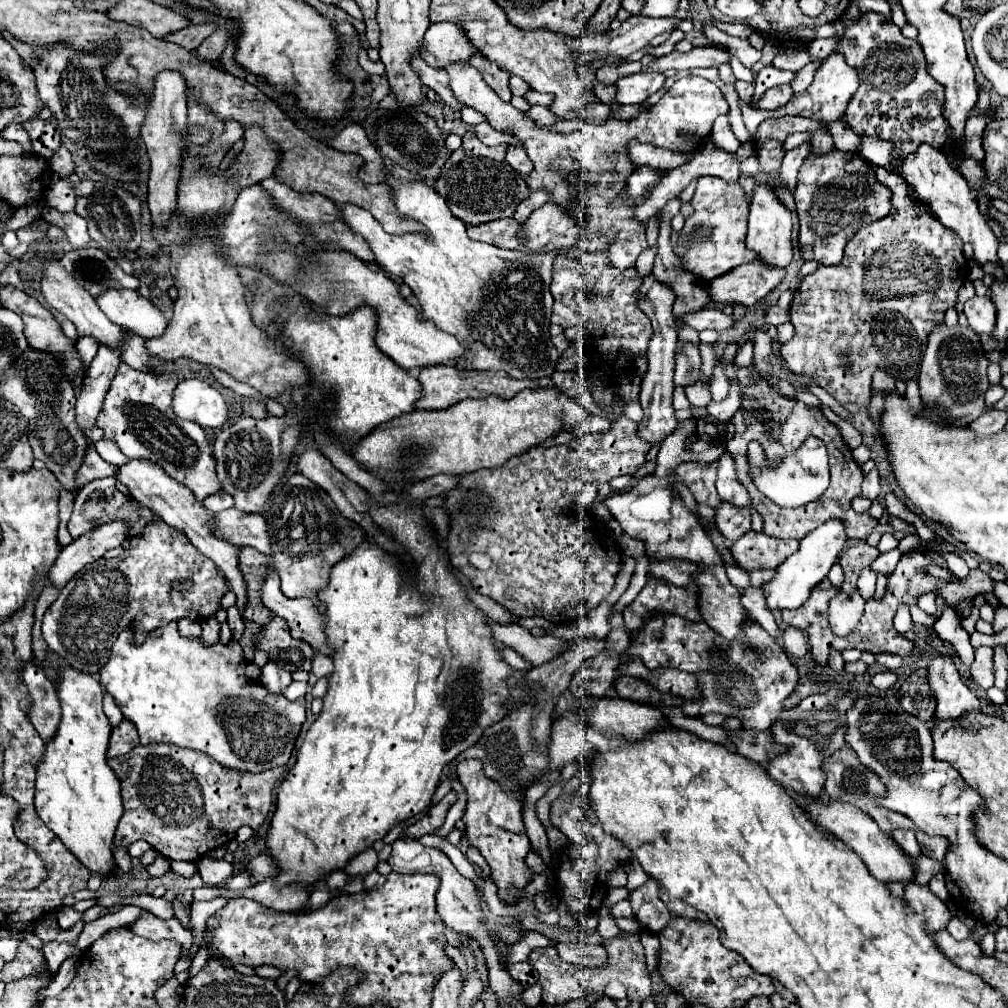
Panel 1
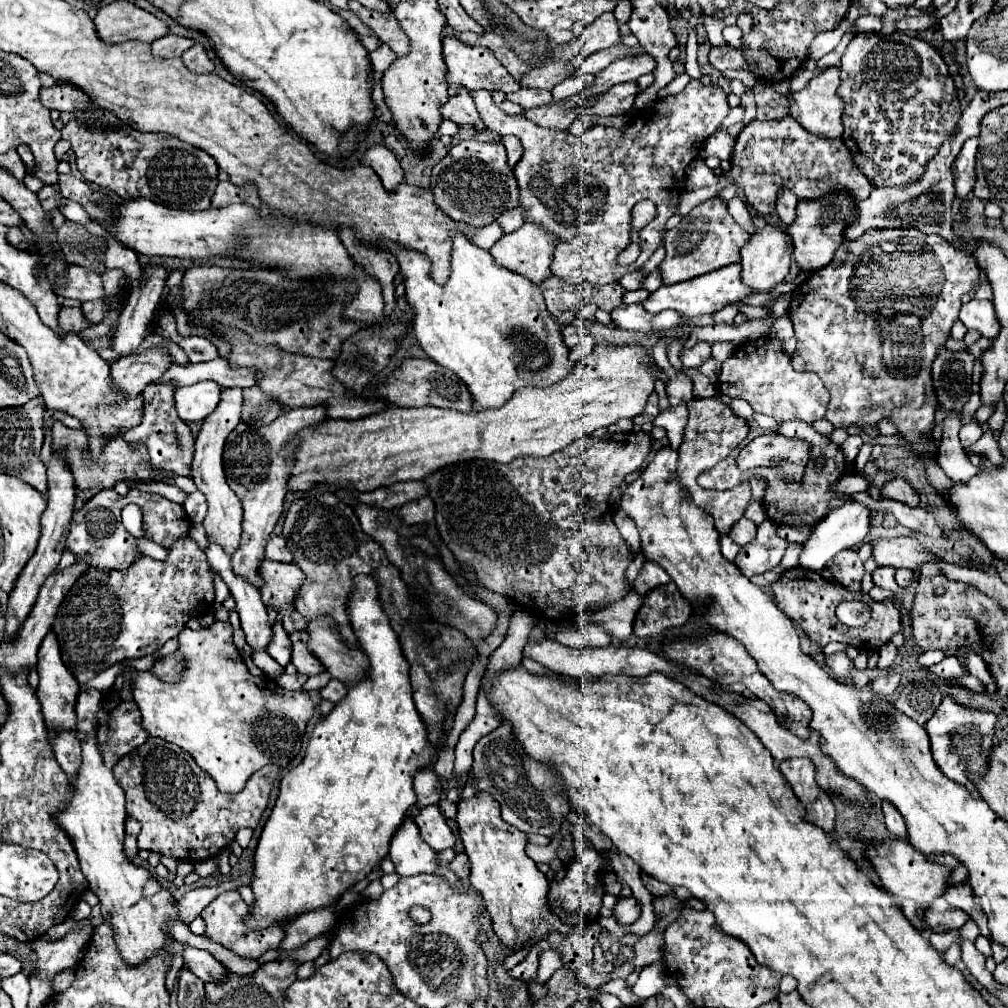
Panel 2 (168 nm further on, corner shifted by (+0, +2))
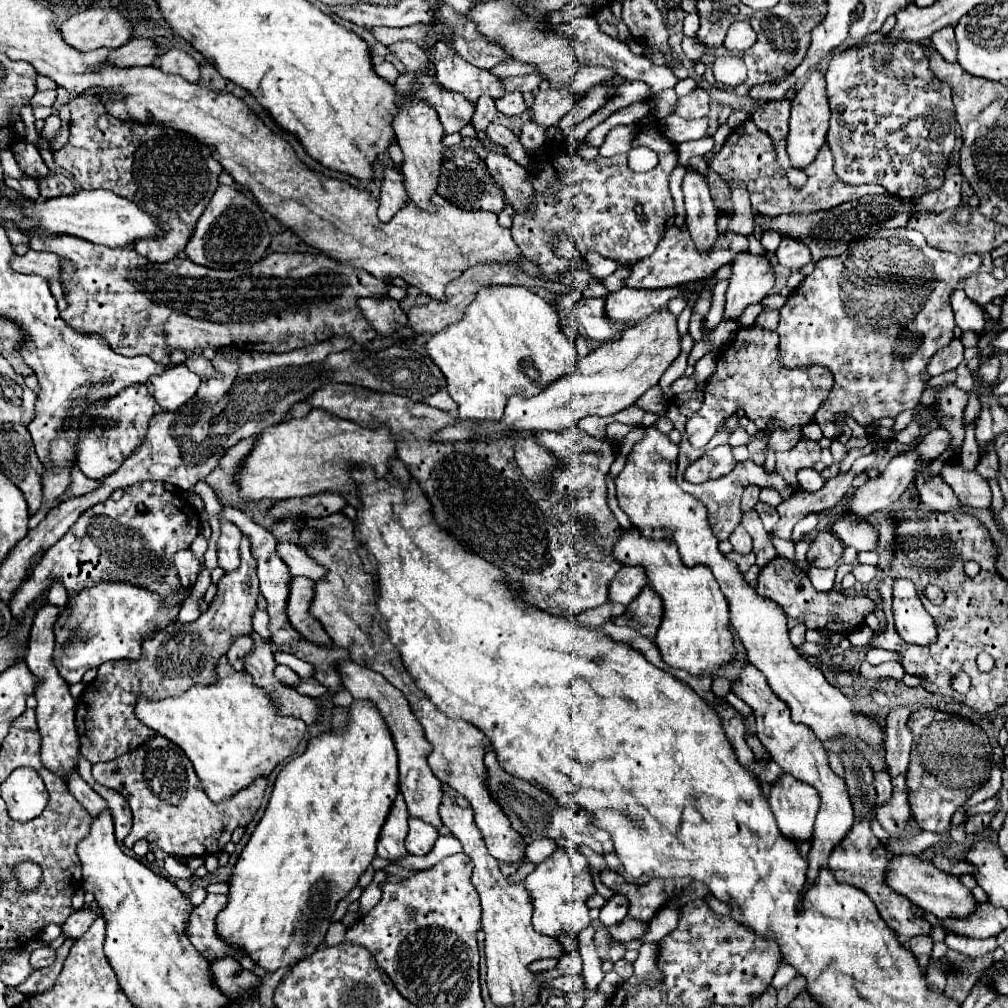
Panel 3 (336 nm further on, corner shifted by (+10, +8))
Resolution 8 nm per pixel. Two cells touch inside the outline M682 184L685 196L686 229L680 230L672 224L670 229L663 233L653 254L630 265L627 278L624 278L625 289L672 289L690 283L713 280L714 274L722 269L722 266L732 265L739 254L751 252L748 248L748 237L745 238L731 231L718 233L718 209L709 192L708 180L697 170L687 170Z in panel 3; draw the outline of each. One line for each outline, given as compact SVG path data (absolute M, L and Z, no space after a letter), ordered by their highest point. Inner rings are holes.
M687 170L682 190L685 196L686 223L691 240L697 250L707 254L714 248L718 238L718 209L710 194L708 180L697 170Z
M674 224L663 233L661 241L657 244L653 254L641 258L639 262L629 266L627 278L624 278L625 289L672 289L690 283L705 282L713 280L717 270L722 266L732 265L737 256L742 253L750 253L748 248L748 237L740 236L734 232L720 233L715 241L714 248L707 254L697 250L696 244L691 240L688 229L679 229Z

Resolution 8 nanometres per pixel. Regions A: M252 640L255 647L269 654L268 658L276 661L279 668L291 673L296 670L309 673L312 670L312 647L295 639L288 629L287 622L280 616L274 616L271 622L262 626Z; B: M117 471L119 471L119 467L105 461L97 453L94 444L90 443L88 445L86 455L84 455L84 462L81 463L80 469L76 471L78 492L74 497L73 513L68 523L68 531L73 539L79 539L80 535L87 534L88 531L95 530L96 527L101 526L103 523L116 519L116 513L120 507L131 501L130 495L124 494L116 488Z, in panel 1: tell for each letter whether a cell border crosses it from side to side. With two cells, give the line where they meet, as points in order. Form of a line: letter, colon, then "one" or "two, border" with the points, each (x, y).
A: one
B: two, border (115, 477), (103, 476), (92, 479), (78, 489)

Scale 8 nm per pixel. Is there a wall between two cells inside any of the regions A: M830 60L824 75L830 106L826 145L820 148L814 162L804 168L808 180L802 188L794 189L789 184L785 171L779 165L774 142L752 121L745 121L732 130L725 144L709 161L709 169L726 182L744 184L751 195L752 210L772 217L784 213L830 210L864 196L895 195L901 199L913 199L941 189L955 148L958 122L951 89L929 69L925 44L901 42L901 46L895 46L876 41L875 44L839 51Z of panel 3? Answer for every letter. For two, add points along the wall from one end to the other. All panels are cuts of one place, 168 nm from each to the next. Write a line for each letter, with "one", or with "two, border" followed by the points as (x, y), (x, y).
A: two, border (827, 145), (833, 159), (833, 172), (846, 184), (877, 184), (888, 194)

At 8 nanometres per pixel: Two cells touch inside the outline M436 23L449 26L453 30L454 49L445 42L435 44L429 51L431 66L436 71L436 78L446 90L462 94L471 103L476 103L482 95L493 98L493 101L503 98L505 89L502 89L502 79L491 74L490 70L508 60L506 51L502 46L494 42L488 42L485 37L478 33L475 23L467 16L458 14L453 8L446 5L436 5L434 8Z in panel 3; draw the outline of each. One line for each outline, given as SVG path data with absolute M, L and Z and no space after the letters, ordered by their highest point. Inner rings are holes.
M436 5L434 11L438 18L436 23L449 26L453 30L454 51L457 51L457 54L469 64L490 71L508 60L503 47L488 42L482 34L478 33L475 23L467 16L458 14L446 5Z
M445 42L435 44L429 55L441 86L462 94L471 103L476 103L482 95L498 101L506 93L502 89L502 79L490 71L469 64Z

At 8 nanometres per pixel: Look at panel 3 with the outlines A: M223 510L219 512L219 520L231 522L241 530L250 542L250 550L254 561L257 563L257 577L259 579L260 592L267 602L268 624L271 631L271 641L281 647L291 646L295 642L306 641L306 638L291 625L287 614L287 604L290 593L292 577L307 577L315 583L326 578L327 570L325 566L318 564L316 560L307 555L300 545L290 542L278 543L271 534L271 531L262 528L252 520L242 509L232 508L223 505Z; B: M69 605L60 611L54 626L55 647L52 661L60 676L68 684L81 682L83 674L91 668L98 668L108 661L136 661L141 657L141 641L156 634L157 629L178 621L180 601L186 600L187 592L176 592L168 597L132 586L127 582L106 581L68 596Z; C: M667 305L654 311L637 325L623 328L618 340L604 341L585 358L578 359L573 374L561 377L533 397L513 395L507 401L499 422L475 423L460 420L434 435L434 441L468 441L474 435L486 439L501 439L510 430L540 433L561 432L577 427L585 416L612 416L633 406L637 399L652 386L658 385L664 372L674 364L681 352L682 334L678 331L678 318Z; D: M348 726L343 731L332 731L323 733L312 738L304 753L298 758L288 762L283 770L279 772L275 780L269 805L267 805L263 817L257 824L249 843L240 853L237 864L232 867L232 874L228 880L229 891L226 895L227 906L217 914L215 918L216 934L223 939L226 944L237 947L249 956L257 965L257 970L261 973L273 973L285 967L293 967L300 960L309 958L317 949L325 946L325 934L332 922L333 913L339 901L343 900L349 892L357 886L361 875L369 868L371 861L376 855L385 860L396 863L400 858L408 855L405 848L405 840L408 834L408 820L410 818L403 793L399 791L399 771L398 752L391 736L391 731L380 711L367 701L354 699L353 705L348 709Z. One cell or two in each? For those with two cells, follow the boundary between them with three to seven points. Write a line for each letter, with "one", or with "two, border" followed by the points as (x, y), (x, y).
A: two, border (278, 543), (276, 545), (277, 552), (292, 576)
B: one
C: one
D: two, border (398, 790), (391, 802), (385, 821), (379, 830), (375, 843), (376, 854)

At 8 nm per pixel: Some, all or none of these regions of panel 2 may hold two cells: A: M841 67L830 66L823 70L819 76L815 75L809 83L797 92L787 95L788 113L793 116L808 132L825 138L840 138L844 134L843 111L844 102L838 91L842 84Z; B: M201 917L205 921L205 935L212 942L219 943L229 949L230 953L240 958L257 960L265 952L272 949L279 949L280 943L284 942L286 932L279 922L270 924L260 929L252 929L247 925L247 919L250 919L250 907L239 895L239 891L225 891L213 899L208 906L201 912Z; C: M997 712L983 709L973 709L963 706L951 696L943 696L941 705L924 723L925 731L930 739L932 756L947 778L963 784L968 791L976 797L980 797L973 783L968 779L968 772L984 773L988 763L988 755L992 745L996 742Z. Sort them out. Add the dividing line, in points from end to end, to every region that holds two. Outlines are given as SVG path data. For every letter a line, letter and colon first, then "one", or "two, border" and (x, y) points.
A: one
B: one
C: one

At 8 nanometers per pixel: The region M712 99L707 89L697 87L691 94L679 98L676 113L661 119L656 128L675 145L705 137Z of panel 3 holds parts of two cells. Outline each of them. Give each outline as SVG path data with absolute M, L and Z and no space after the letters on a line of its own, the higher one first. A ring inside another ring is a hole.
M697 87L691 94L679 98L676 106L677 115L685 120L707 117L713 97L706 89Z
M677 113L661 119L656 124L658 131L663 133L675 145L688 141L699 140L707 133L708 118L698 118L696 120L685 120Z

